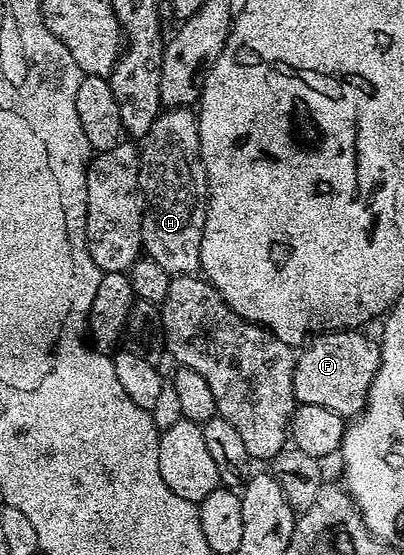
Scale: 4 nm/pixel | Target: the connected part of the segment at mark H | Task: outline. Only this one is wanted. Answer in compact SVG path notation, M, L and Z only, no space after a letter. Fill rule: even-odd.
M177 108L160 111L149 126L149 134L142 137L139 148L139 187L143 190L143 252L172 276L189 276L200 271L201 234L207 217L207 175L199 149L199 121L194 111Z

